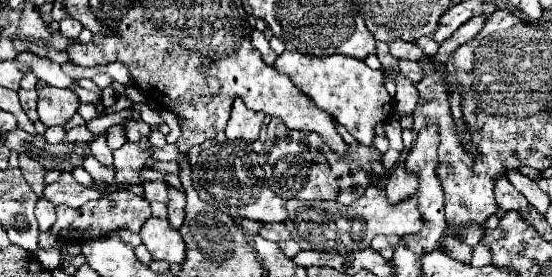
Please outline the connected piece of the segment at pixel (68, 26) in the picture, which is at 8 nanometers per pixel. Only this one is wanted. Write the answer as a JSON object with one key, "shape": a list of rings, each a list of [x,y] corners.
{"shape":[[[66,17],[64,21],[60,21],[60,33],[66,35],[66,37],[76,39],[82,29],[84,29],[84,25],[78,19],[74,19],[74,17]]]}

